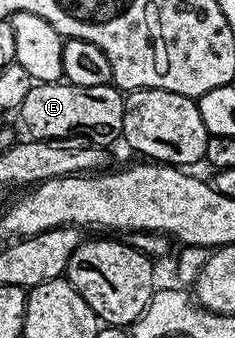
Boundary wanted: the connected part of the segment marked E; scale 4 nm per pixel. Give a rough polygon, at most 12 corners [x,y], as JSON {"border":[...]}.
{"border":[[39,82],[19,111],[30,139],[112,147],[125,94]]}

